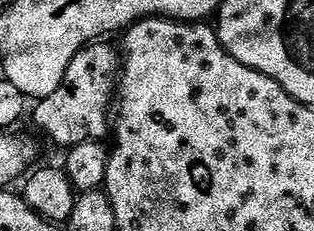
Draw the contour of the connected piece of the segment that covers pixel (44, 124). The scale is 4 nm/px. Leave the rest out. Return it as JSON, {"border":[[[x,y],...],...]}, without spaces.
{"border":[[[95,43],[72,59],[66,69],[64,83],[56,87],[52,95],[41,98],[38,105],[33,106],[34,125],[50,141],[63,145],[63,150],[69,151],[73,145],[85,141],[102,141],[112,133],[112,113],[110,104],[115,104],[116,90],[120,85],[120,53],[117,48],[106,43]]]}

